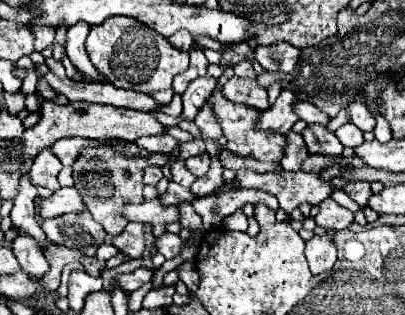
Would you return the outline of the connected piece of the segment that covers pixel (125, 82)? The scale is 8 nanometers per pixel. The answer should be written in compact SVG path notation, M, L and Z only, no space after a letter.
M111 17L99 27L91 27L85 43L93 65L107 77L107 81L119 89L131 89L151 95L159 105L167 105L173 99L171 81L183 73L189 63L189 53L175 49L163 35L155 35L151 27L143 27L137 19Z

